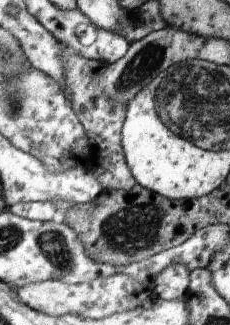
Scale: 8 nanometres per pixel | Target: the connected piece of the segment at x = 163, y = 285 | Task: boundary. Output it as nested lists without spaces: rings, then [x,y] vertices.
[[[185,264],[168,265],[155,280],[154,297],[171,301],[188,291],[191,269]]]

